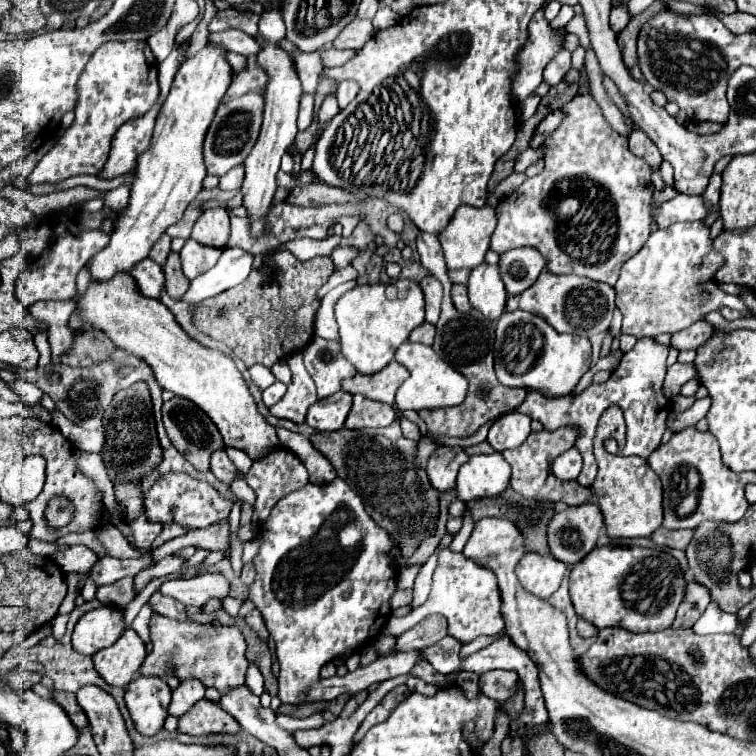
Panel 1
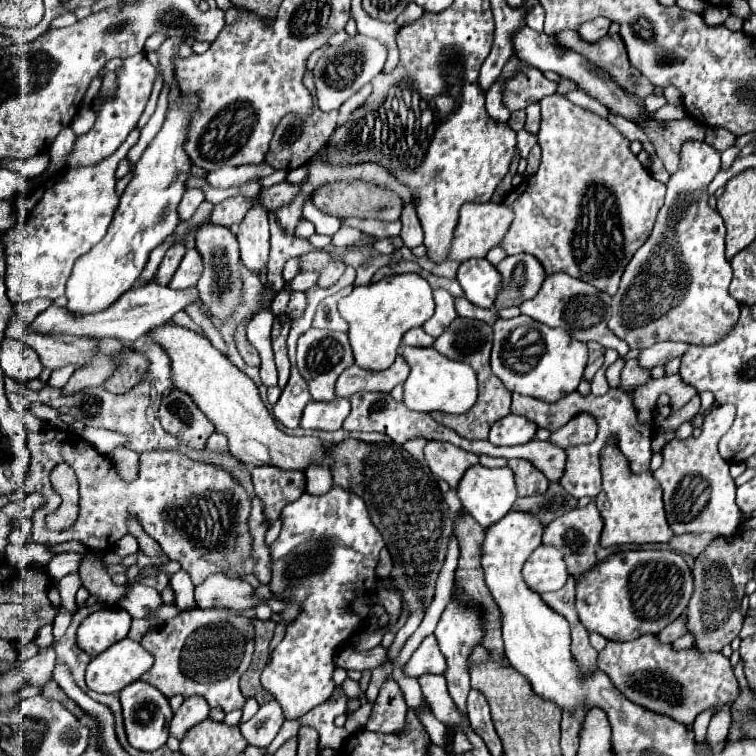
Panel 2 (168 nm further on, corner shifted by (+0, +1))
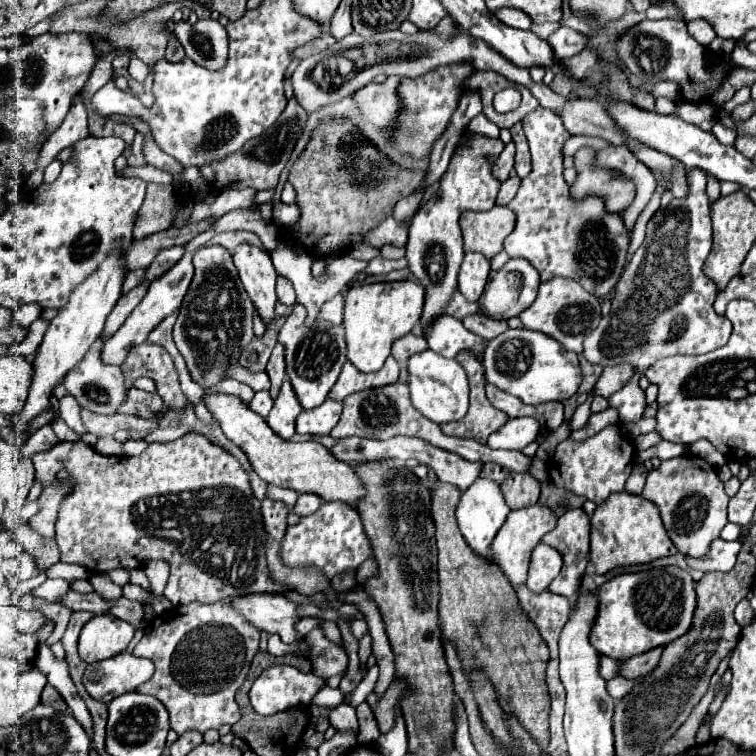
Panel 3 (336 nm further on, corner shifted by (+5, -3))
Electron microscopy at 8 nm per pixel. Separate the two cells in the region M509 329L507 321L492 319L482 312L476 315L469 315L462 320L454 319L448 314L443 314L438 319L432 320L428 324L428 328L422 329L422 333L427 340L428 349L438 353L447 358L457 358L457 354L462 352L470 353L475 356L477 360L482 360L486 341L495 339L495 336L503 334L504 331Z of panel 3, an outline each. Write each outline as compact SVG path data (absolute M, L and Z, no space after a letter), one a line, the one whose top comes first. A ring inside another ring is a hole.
M482 312L463 318L462 323L466 329L486 341L495 339L495 336L501 335L509 329L507 321L492 319L492 317L484 315Z
M443 314L432 320L428 328L422 329L428 349L447 358L457 358L462 352L470 353L482 360L486 340L466 329L462 320Z

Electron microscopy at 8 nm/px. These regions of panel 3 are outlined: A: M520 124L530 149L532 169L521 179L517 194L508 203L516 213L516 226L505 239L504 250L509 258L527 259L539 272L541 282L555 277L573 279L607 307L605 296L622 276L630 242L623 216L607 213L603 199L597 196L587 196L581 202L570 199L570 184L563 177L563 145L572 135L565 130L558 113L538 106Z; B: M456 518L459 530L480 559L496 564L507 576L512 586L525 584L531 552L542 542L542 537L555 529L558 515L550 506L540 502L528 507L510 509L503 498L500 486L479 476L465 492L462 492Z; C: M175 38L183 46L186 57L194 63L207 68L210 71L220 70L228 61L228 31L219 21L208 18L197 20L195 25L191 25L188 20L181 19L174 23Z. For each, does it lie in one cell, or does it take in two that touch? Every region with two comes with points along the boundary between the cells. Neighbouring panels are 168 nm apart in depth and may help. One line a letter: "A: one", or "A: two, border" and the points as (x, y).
A: one
B: two, border (511, 509), (492, 538), (490, 545), (496, 563)
C: one

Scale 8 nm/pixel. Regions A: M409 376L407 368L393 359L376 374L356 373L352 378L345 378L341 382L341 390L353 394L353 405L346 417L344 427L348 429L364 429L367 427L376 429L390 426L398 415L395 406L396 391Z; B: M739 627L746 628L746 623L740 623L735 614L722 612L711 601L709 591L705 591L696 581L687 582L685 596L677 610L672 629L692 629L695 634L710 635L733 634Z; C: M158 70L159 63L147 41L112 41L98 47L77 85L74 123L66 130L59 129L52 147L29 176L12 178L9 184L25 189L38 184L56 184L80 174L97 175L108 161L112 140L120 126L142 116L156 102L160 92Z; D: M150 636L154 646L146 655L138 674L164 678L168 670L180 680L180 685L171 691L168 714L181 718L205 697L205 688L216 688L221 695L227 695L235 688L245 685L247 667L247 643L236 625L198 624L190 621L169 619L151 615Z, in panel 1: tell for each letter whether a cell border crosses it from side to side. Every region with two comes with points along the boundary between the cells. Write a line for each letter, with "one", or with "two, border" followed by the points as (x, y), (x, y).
A: two, border (353, 395), (361, 393), (377, 401), (384, 401), (394, 406)
B: two, border (711, 601), (691, 626), (692, 628)
C: one
D: two, border (180, 681), (195, 678), (205, 687)

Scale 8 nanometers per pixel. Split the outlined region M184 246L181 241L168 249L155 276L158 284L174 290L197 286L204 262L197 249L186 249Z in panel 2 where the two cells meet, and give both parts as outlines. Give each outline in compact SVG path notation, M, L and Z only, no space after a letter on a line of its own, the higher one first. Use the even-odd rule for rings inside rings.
M176 242L173 247L168 249L167 254L164 255L162 262L159 265L157 275L155 279L158 284L162 284L167 286L172 281L172 277L176 274L178 266L182 262L182 258L184 258L184 254L186 253L186 247L181 242Z
M195 248L187 249L176 274L172 277L172 281L167 287L172 287L174 290L183 290L183 288L197 286L203 270L204 262L199 251Z

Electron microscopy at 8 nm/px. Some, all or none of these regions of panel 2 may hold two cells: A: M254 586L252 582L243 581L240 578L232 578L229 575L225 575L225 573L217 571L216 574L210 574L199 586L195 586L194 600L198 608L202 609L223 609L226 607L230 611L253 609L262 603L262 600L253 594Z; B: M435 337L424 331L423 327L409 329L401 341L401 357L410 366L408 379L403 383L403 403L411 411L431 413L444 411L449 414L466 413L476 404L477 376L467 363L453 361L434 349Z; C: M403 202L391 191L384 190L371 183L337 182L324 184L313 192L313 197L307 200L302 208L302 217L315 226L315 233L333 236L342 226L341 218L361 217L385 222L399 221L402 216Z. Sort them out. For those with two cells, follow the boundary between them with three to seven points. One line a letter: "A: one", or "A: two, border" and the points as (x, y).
A: one
B: two, border (402, 345), (418, 346), (433, 346)
C: two, border (311, 199), (323, 212), (340, 218)

